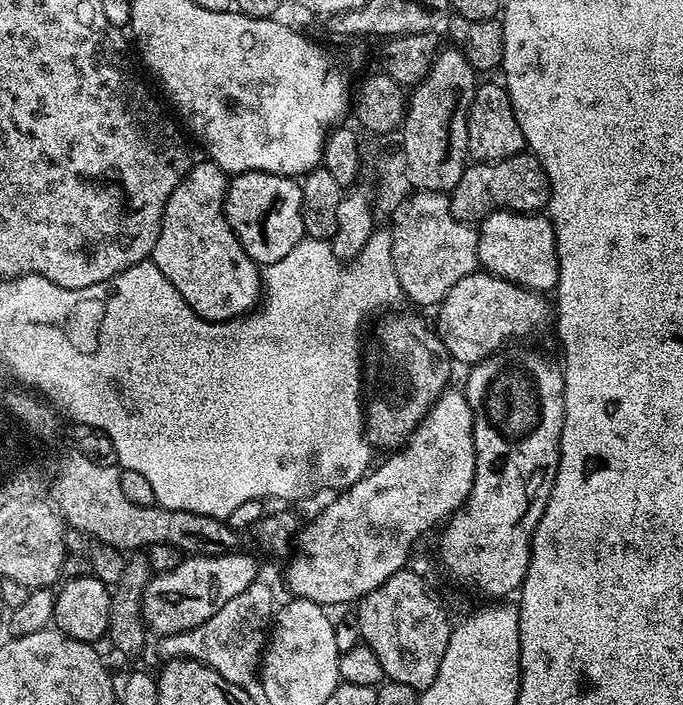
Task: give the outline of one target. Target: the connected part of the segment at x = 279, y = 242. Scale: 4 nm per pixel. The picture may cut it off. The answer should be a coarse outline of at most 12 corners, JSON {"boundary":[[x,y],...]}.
{"boundary":[[228,181],[224,213],[258,266],[305,239],[301,181]]}

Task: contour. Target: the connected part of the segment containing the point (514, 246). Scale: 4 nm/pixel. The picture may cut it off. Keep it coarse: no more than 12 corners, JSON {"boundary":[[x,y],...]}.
{"boundary":[[507,210],[479,221],[483,271],[532,292],[555,289],[547,215]]}

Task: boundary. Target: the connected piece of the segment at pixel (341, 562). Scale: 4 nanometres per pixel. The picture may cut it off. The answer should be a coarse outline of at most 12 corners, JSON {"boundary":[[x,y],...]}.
{"boundary":[[472,411],[406,446],[301,527],[293,597],[355,605],[463,509]]}

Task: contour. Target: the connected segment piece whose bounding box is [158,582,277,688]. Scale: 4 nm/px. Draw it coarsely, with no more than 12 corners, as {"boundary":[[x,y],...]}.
{"boundary":[[246,586],[214,618],[159,637],[165,661],[197,660],[255,685],[277,607]]}

